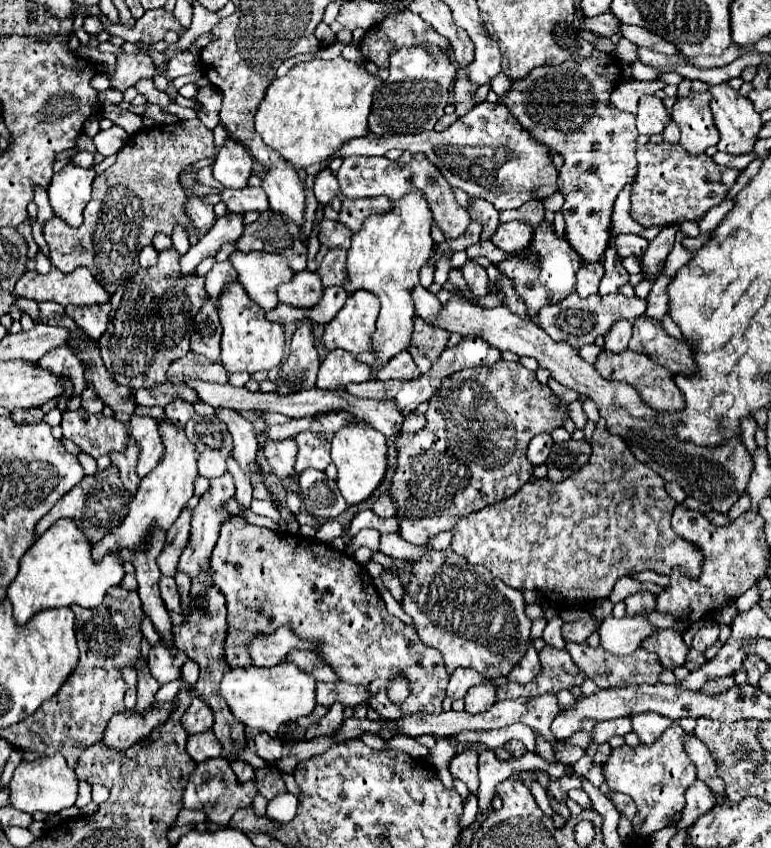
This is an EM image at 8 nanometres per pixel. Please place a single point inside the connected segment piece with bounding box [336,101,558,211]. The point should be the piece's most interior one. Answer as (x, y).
(486, 153)

